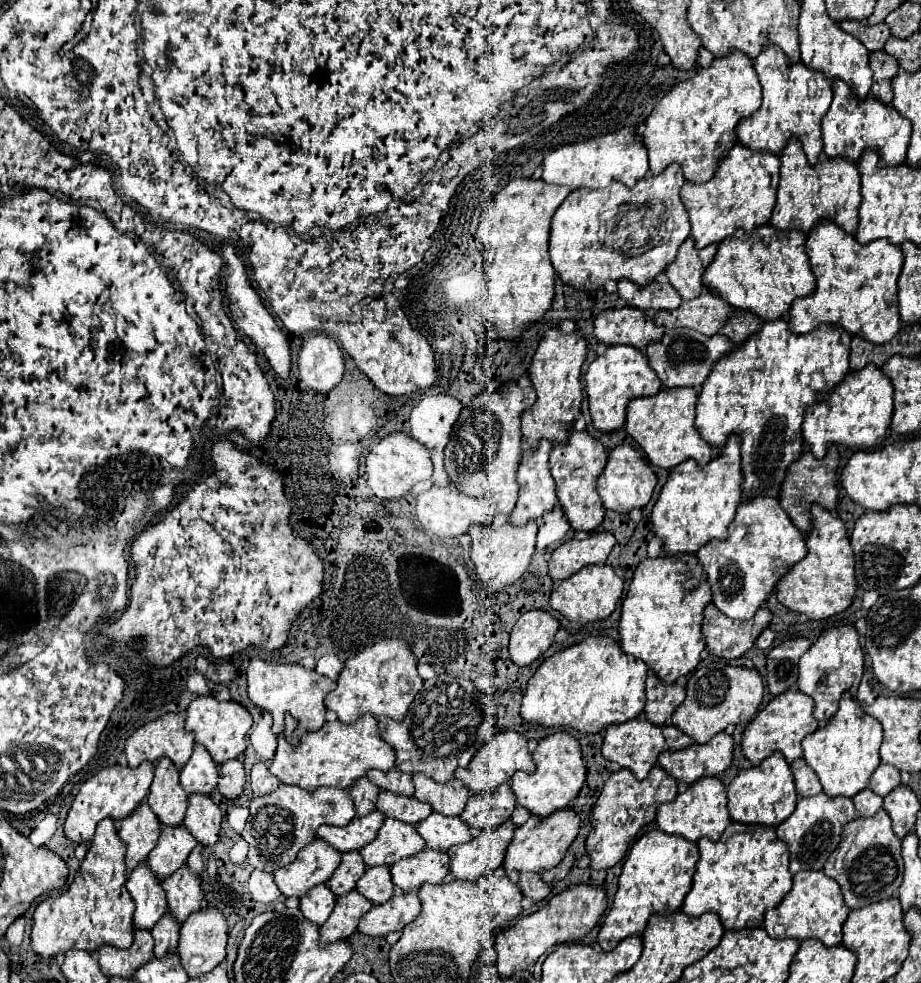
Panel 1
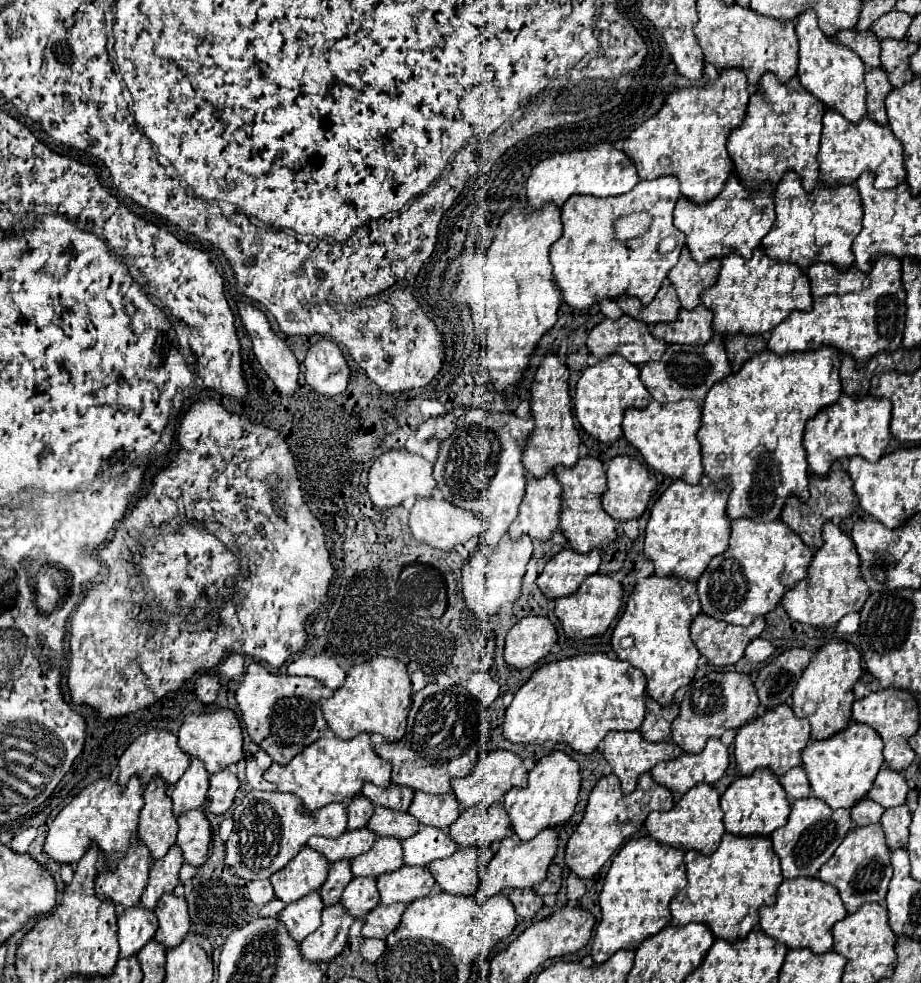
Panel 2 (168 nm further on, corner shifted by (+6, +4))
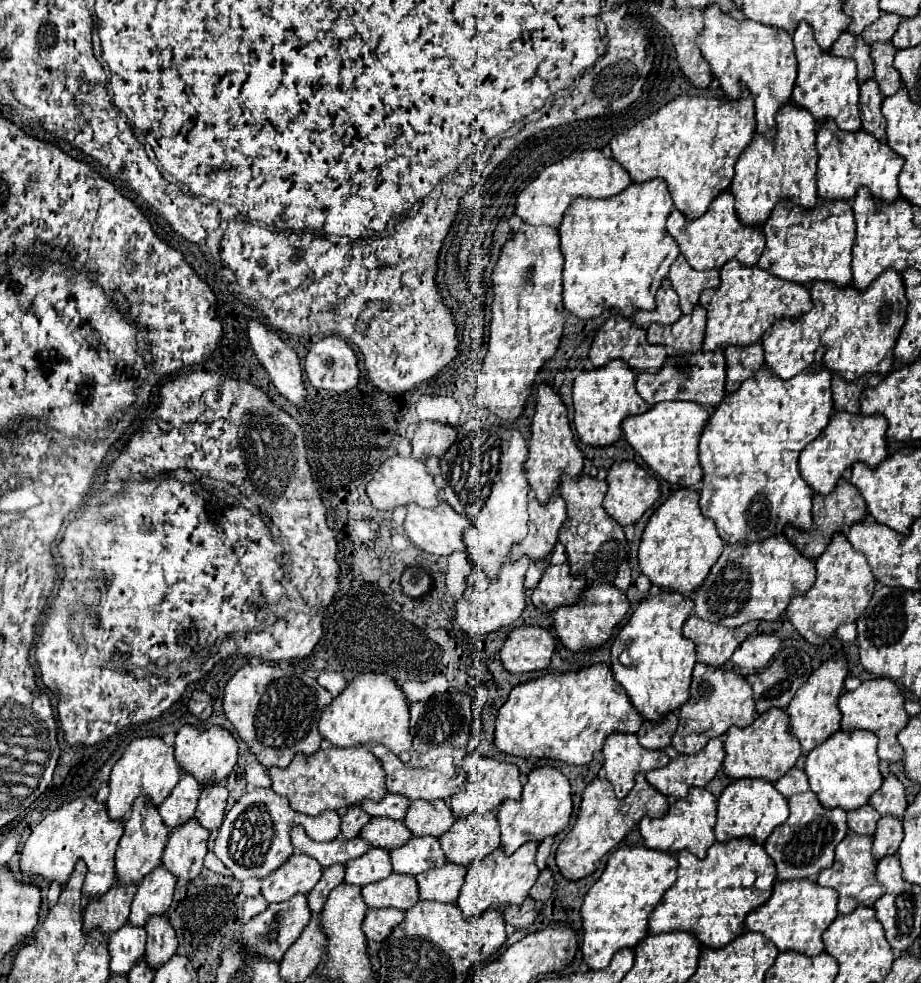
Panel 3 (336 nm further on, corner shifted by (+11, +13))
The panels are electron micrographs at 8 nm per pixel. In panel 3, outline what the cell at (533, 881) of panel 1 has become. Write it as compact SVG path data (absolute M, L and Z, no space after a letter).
M526 898L522 904L518 904L516 908L512 908L512 904L508 904L508 908L504 908L504 920L516 928L524 928L528 924L534 922L536 918L536 900Z

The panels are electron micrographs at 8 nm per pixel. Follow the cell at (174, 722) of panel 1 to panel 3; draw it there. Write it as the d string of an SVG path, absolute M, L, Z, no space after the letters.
M160 736L132 738L110 772L110 796L106 802L110 818L118 820L126 818L126 812L130 810L134 798L138 798L140 794L146 794L158 806L172 792L178 780L180 780L180 766L176 764L174 748L168 746L164 738Z

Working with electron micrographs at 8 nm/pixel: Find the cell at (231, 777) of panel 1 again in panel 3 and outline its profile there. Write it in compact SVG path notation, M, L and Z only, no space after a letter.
M224 782L204 786L202 796L198 800L198 808L196 808L196 818L200 820L200 824L206 830L218 830L220 828L220 824L224 820L226 798L228 798L228 788Z

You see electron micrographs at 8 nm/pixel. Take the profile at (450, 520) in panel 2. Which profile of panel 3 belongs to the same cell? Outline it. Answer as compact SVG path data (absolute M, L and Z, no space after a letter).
M440 502L436 508L408 504L404 520L404 532L410 542L436 556L450 556L454 550L464 550L462 534L470 526L472 522L456 514L446 502Z

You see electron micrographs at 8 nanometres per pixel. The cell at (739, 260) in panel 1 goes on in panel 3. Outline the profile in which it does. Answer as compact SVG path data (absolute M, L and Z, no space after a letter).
M728 260L720 268L722 284L714 290L708 310L708 326L704 338L704 350L724 348L728 344L748 346L760 340L760 336L780 318L794 318L812 308L810 292L802 284L792 284L772 276L758 266L742 266L738 260Z

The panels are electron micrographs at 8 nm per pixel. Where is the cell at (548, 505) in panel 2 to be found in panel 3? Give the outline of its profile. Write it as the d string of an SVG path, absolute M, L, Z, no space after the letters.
M558 492L548 498L548 504L540 504L536 498L530 498L528 514L528 536L520 540L520 544L512 546L508 556L510 560L518 560L524 554L538 560L550 554L558 540L558 530L566 520L566 504Z

